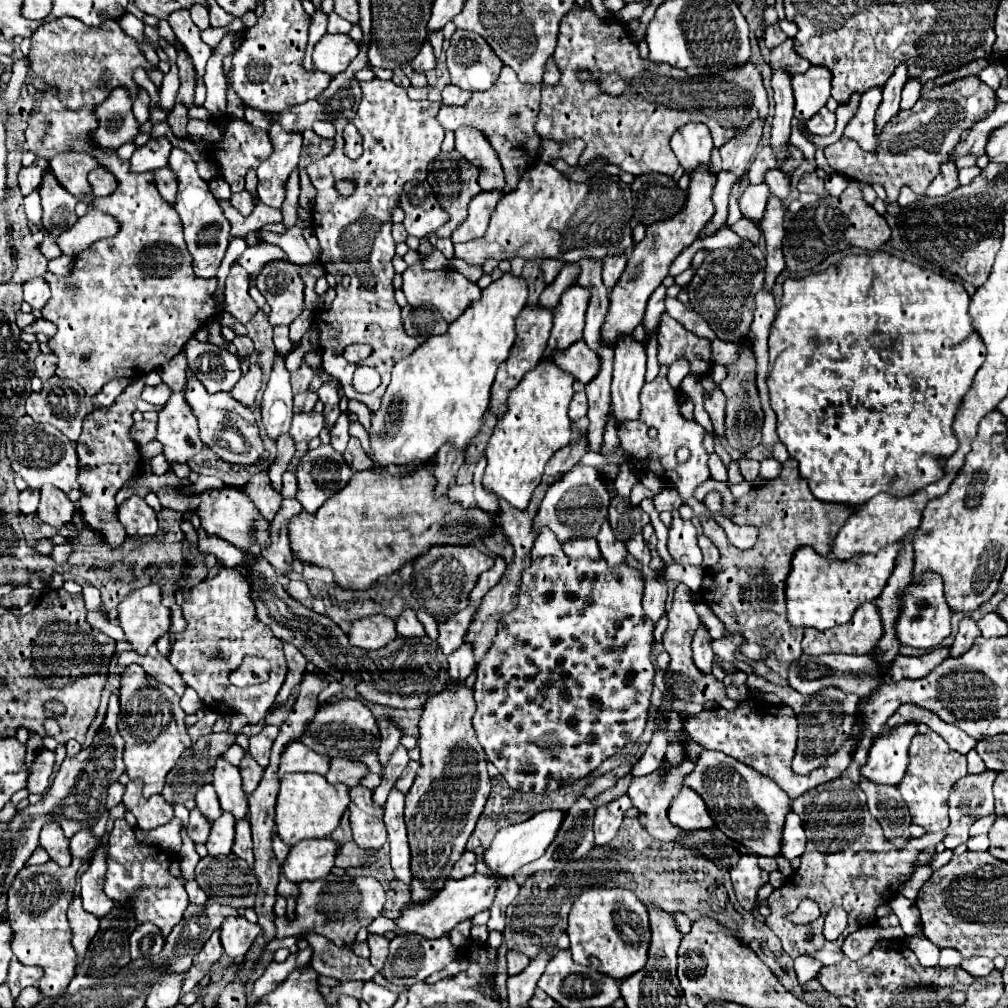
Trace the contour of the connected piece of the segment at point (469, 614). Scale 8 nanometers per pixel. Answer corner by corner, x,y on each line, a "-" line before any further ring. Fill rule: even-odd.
469,604
463,612
451,616
447,622
439,624
439,640
437,642
443,650
443,654
449,656
451,652
455,652
455,648
459,648
459,644
463,644
463,638
469,630
469,624
475,620
477,610
479,610
479,606
471,608
471,604

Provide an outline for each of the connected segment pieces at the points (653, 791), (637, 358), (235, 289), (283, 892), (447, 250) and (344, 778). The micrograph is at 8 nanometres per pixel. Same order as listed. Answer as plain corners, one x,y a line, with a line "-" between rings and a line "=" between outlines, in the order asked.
685,760
681,766
675,766
667,772
665,778
659,776
659,770
649,774
649,776
643,776
643,778
633,778
631,786
629,786
629,798
633,802
633,806
639,810
639,822
643,824
645,830
649,830
649,834
657,840
673,840
681,830
677,826
673,826
667,818
667,808
669,808
669,802
673,800
673,796
683,788
683,778
693,770
693,762
=
633,336
619,338
613,360
613,384
611,384
611,414
617,424
623,420
639,418
639,392
645,376
645,346
635,342
=
231,266
225,286
225,310
237,320
247,324
259,310
255,300
249,296
249,276
245,276
241,266
=
281,870
281,876
279,876
279,886
277,886
277,894
283,896
283,898
297,898
299,896
299,884
287,880
283,876
283,870
=
434,232
428,234
428,237
431,244
440,250
447,259
450,260
454,257
453,243
450,238
439,238
=
331,760
331,768
327,774
327,780
337,784
347,784
347,786
357,786
365,774
369,772
369,768
365,764
359,762
349,762
349,760

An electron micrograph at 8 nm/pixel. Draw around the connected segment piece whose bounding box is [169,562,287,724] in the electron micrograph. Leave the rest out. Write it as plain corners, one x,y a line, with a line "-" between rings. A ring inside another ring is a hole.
245,562
233,568
221,568
217,576
203,580
195,588
191,588
189,598
181,604
183,618
187,622
185,630
175,636
173,652
169,654
169,662
179,670
183,680
199,694
203,704
219,716
245,714
251,724
267,714
277,692
281,690
287,674
287,662
283,656
283,642
273,636
271,628
267,628
255,616
255,604
251,600
251,584
243,576
-
221,652
223,658
213,658
-
247,654
257,654
271,662
271,678
265,684
237,688
229,682
229,674
241,666
241,660

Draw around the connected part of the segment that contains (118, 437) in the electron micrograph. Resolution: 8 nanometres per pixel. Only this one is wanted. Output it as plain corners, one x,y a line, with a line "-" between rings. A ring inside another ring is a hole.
135,378
127,386
131,388
131,392
123,390
121,396
113,402
113,406
93,410
83,422
83,432
77,442
77,454
79,454
79,466
81,466
79,470
79,482
81,482
79,510
87,526
93,532
97,532
113,550
119,548
127,538
127,532
123,532
123,526
117,520
115,494
139,472
139,464
143,460
139,446
131,440
131,434
129,434
131,424
133,424
131,414
137,409
140,412
149,410
160,412
163,409
163,406
153,406
140,398
143,386
145,386
143,378

